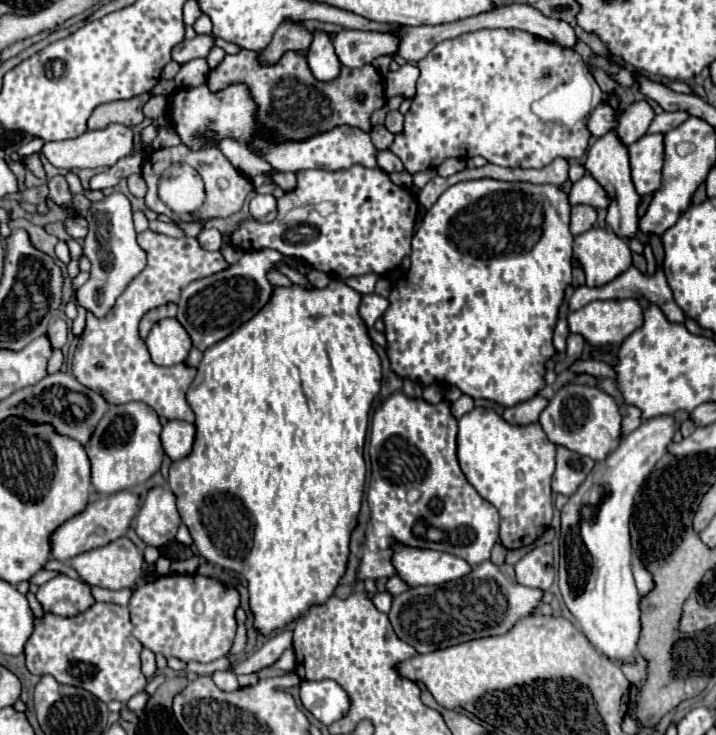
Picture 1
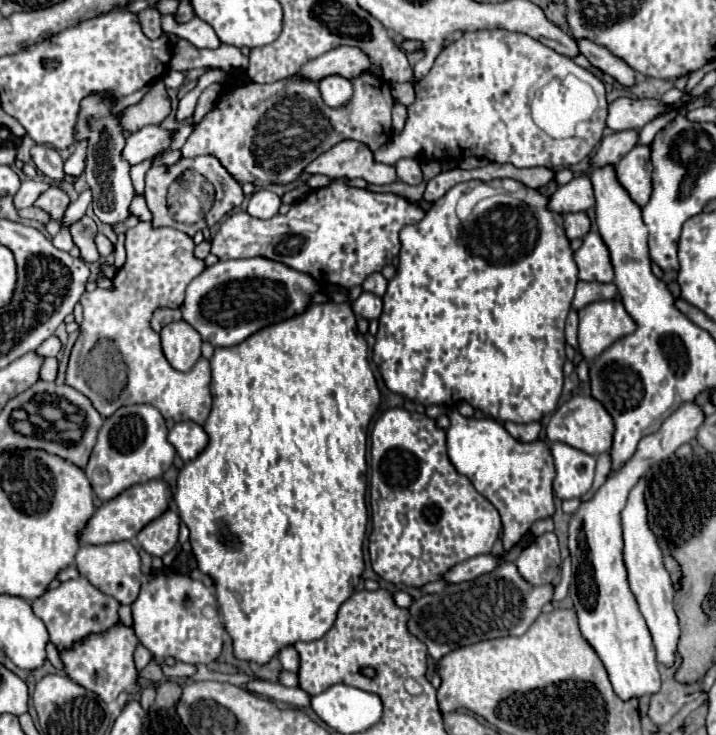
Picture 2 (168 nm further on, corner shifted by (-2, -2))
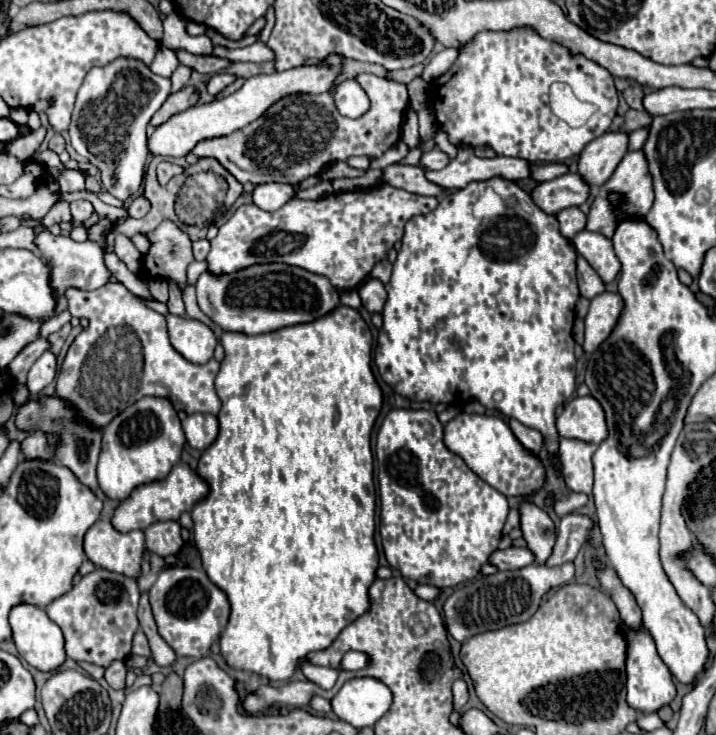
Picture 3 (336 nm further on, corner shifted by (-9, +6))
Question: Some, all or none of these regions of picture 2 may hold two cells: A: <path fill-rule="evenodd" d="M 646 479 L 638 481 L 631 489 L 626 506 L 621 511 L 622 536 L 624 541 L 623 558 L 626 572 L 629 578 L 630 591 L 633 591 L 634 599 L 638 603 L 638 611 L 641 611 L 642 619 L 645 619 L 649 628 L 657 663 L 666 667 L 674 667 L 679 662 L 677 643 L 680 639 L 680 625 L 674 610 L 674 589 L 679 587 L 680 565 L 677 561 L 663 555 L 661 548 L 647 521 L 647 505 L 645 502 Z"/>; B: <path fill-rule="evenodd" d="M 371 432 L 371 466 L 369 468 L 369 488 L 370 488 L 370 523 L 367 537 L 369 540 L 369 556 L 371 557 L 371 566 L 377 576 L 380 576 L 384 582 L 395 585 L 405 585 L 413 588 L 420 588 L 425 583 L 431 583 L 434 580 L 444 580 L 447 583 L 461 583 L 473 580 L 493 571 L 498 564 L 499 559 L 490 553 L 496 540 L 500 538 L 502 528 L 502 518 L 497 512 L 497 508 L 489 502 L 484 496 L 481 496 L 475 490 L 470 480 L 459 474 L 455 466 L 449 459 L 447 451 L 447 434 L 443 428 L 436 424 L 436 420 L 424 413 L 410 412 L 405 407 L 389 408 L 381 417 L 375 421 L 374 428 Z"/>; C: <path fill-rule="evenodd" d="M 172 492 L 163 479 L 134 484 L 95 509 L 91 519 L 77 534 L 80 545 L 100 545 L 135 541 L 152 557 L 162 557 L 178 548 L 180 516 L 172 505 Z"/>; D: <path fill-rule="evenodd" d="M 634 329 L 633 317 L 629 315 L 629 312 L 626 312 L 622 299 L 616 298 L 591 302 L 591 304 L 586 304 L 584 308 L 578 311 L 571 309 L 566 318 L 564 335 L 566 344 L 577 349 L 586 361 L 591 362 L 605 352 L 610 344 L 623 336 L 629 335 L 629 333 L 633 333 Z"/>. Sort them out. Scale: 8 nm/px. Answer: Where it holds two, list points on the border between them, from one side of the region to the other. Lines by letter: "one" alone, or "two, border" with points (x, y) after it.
A: two, border (664, 555), (662, 562), (674, 588)
B: two, border (489, 553), (475, 555), (455, 563), (440, 578)
C: two, border (172, 505), (149, 521), (136, 534), (135, 540)
D: two, border (578, 311), (577, 330), (577, 349)

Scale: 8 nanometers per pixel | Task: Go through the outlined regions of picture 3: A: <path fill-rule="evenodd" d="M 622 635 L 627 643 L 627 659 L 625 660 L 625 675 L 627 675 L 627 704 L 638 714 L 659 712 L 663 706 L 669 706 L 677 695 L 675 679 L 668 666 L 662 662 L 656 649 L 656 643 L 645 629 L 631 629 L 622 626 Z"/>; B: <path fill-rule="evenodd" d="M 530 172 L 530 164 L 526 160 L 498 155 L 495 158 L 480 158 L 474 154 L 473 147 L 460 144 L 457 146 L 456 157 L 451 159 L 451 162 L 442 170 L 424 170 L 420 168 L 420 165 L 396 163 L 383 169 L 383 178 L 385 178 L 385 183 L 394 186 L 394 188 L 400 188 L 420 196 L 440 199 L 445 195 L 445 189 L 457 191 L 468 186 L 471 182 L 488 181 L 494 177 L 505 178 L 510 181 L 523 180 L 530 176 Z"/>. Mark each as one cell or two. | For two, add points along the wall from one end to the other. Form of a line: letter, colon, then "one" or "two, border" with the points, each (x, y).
A: one
B: two, border (424, 170), (424, 175), (427, 179), (437, 183), (444, 189)

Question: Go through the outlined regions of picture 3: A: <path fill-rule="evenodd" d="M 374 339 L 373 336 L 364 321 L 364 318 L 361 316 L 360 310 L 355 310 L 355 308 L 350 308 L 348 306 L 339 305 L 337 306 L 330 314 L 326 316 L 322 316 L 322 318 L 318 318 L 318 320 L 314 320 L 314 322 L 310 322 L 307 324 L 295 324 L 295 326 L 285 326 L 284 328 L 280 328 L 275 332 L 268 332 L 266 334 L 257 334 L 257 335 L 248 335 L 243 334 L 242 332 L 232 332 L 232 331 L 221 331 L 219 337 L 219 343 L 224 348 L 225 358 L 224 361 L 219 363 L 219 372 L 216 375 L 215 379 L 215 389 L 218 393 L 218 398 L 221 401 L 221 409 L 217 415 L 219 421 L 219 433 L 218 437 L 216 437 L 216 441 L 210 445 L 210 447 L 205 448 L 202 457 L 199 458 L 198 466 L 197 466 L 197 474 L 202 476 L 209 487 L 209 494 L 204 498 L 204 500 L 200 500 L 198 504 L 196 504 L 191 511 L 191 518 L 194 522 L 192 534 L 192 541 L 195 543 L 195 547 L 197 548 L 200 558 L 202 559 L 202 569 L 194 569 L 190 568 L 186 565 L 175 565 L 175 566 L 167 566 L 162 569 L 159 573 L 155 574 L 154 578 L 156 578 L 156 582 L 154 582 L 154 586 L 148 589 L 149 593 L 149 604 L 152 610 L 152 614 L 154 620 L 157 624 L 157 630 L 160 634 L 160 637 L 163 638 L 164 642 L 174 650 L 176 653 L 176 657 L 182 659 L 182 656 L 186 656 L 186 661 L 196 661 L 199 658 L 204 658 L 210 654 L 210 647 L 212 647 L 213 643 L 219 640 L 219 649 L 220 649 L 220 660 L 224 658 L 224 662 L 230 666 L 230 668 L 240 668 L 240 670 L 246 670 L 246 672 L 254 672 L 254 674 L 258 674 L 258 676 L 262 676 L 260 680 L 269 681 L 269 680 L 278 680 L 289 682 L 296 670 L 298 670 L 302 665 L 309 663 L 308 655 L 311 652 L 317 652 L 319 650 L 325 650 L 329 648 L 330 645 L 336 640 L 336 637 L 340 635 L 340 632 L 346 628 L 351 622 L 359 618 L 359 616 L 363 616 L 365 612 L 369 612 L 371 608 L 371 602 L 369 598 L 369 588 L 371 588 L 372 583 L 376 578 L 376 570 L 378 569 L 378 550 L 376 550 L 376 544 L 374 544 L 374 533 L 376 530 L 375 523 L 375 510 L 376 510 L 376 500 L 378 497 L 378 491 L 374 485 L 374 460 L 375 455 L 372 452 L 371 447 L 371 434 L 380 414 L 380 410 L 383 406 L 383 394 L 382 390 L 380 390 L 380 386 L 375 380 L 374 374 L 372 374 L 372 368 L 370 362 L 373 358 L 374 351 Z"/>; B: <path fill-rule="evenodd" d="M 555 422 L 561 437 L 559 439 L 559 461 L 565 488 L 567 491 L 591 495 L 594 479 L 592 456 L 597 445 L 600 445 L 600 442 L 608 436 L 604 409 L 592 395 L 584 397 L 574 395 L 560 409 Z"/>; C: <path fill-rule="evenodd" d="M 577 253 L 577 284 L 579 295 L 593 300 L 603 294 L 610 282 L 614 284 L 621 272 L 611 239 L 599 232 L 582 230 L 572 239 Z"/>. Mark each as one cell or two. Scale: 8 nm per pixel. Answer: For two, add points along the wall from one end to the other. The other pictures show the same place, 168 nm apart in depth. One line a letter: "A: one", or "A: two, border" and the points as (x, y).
A: two, border (202, 568), (207, 577), (225, 595), (229, 603), (228, 619), (219, 633), (218, 639)
B: two, border (561, 438), (568, 437), (597, 444)
C: two, border (577, 254), (579, 253), (586, 260), (607, 286)

